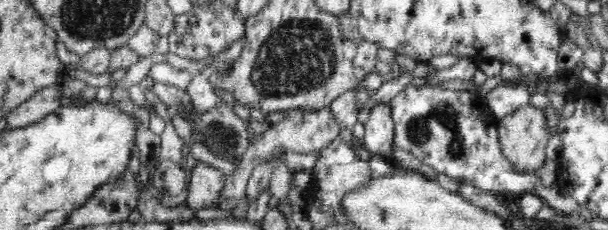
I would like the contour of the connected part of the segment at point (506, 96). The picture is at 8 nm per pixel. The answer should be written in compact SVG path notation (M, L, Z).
M521 82L496 85L486 95L486 100L492 115L497 119L513 114L518 108L531 105L530 92Z

